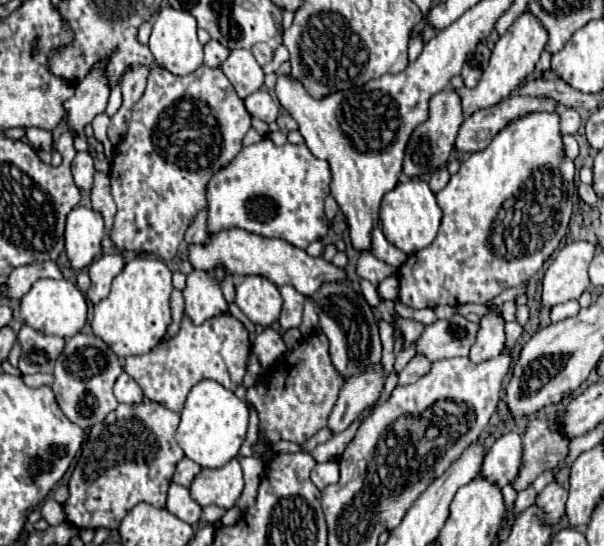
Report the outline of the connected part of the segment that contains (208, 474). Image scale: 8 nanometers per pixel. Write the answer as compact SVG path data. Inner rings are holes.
M231 459L219 469L201 469L201 473L193 479L189 491L201 507L233 507L243 491L243 473L239 461Z

